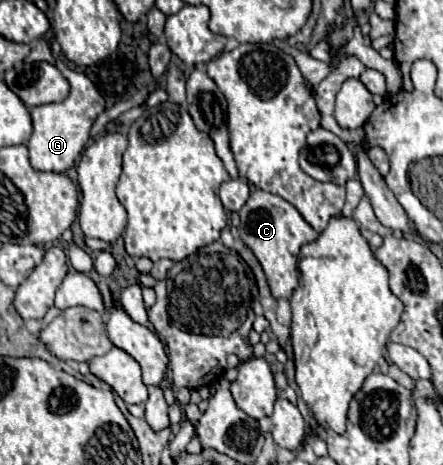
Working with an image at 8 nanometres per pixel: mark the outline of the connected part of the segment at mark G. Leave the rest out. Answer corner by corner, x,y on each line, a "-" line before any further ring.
62,68
62,74
70,80
70,96
58,104
44,104
44,106
34,106
30,110
32,114
32,124
34,132
28,140
28,150
30,150
30,164
36,170
42,172
66,172
72,168
82,154
86,142
88,142
88,132
92,122
100,112
104,112
104,96
98,92
98,88
90,82
90,78
82,72
74,72
70,68

